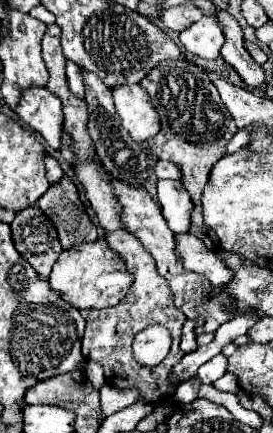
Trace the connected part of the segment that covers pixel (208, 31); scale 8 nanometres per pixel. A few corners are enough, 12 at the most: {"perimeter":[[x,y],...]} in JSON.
{"perimeter":[[214,17],[180,33],[182,49],[206,61],[220,57],[224,35]]}

